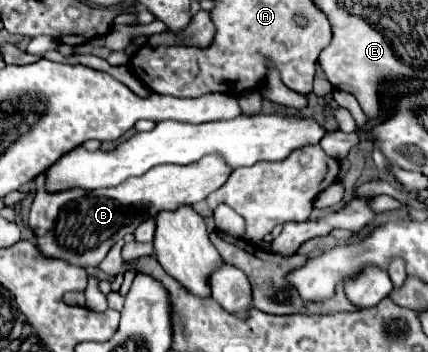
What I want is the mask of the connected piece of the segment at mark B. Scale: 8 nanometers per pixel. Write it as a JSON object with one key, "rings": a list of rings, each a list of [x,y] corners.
{"rings":[[[207,155],[195,163],[189,165],[163,165],[163,167],[153,167],[141,177],[127,179],[119,183],[117,187],[109,189],[95,189],[95,191],[85,191],[85,189],[69,189],[69,191],[57,191],[57,193],[47,193],[47,191],[37,191],[31,213],[29,213],[29,227],[37,235],[37,247],[43,251],[43,255],[67,259],[71,265],[79,267],[97,267],[103,257],[109,253],[109,247],[115,245],[119,239],[123,239],[127,233],[133,233],[139,223],[145,219],[155,217],[159,211],[173,211],[181,205],[193,205],[203,199],[215,189],[219,189],[227,175],[231,175],[231,167],[219,159],[219,155]]]}

